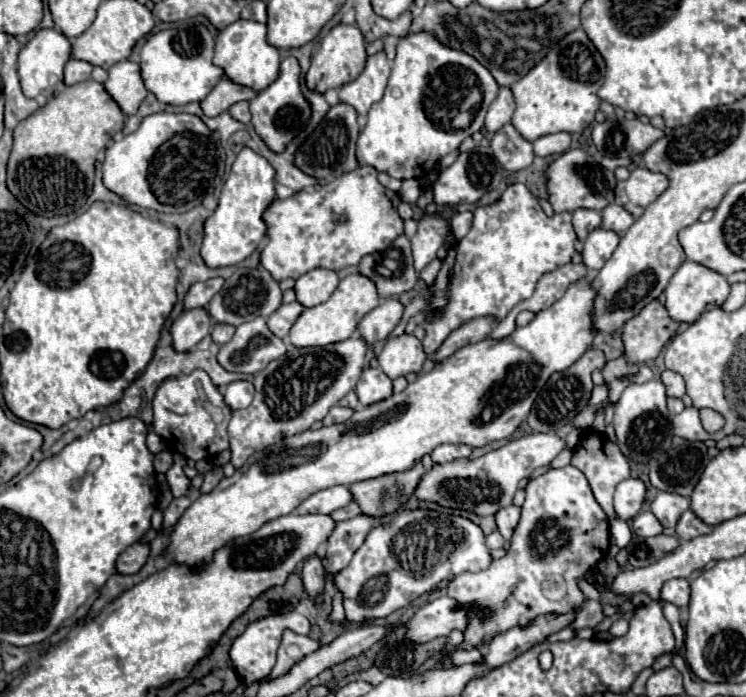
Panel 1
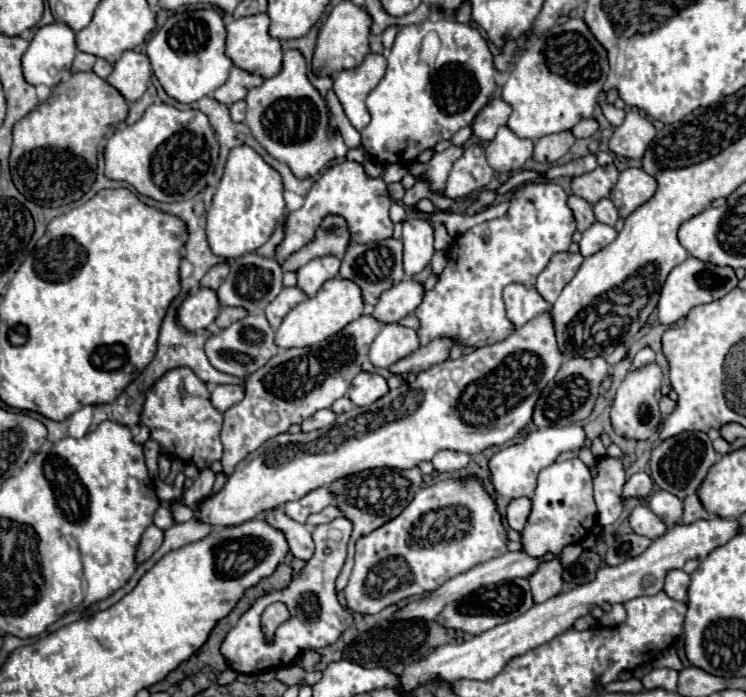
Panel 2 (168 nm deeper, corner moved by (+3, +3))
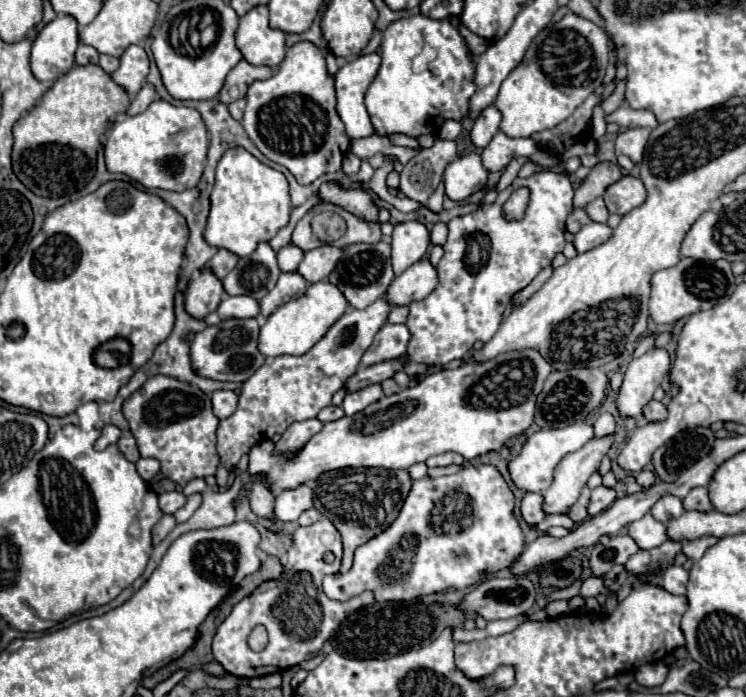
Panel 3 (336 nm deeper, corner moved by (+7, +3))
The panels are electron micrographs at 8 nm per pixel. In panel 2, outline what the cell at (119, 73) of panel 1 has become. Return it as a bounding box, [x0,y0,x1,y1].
[107,51,151,101]

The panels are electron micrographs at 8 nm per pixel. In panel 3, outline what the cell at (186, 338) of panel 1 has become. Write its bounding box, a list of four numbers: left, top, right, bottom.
[185,271,223,319]

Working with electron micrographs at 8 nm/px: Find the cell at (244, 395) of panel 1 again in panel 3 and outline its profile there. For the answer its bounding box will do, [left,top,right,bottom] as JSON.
[211,391,237,419]

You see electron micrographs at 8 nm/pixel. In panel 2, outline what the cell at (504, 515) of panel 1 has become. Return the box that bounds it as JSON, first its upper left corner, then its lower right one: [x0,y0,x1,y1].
[507,497,531,531]

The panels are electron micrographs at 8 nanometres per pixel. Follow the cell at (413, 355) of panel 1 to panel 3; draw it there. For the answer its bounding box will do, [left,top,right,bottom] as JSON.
[361,323,411,367]

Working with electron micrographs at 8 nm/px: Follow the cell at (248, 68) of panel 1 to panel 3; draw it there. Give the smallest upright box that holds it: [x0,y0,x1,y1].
[235,5,285,69]

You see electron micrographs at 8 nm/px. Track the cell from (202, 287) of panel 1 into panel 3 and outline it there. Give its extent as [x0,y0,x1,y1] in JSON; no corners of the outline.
[205,249,237,279]

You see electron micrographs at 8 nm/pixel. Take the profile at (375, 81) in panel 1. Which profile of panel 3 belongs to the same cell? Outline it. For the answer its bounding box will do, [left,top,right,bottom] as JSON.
[335,53,381,139]

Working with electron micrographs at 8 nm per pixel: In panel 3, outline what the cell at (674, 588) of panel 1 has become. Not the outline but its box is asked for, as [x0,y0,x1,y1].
[663,565,689,595]

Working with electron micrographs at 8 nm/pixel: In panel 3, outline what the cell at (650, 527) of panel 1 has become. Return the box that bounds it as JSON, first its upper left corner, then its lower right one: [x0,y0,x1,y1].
[629,513,667,549]

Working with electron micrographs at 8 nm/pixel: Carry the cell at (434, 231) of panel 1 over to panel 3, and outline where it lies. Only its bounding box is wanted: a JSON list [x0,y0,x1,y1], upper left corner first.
[393,221,429,275]

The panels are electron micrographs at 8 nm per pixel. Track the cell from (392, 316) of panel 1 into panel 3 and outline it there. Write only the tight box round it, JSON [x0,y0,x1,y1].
[385,259,435,305]

